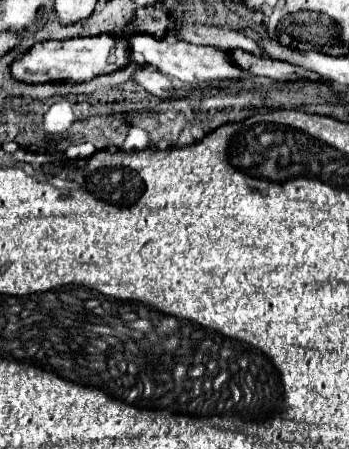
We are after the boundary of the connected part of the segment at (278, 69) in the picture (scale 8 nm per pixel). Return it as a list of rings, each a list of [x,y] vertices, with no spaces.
[[[237,49],[235,53],[231,53],[233,61],[249,71],[251,75],[263,75],[269,77],[273,81],[279,83],[287,83],[287,81],[299,81],[299,79],[307,79],[307,81],[323,81],[317,73],[307,71],[303,67],[295,67],[291,63],[283,63],[283,61],[275,61],[269,57],[255,57],[253,53],[243,53],[241,49]]]

